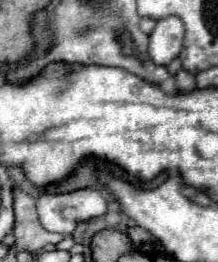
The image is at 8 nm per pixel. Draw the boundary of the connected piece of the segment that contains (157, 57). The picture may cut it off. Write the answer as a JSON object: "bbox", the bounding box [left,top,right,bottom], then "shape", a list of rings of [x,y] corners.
{"bbox":[149,16,183,66],"shape":[[[177,16],[159,20],[153,34],[149,36],[149,56],[157,66],[167,66],[179,56],[183,46],[183,22]]]}

